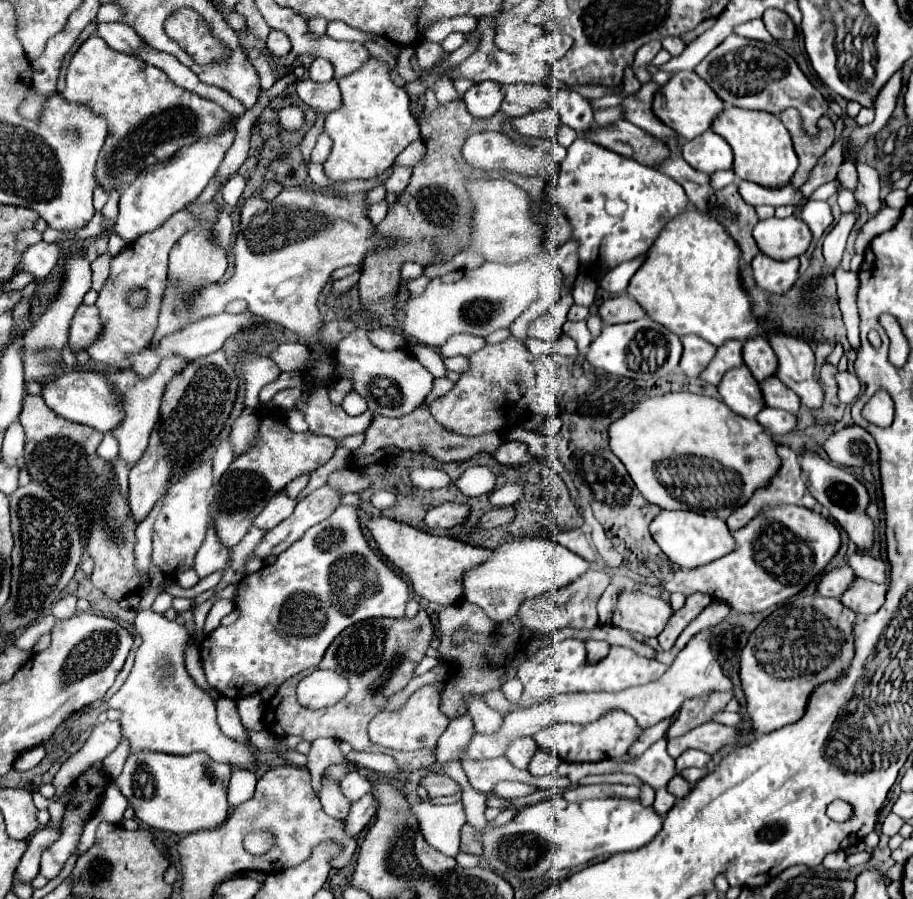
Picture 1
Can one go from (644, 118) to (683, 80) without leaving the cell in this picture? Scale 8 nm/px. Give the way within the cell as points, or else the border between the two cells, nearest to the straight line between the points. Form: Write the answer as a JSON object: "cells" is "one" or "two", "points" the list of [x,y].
{"cells":"two","points":[[661,86],[661,89],[657,90],[657,95],[653,100],[653,112],[669,128],[674,129],[674,131],[676,131],[676,133],[684,141]]}

